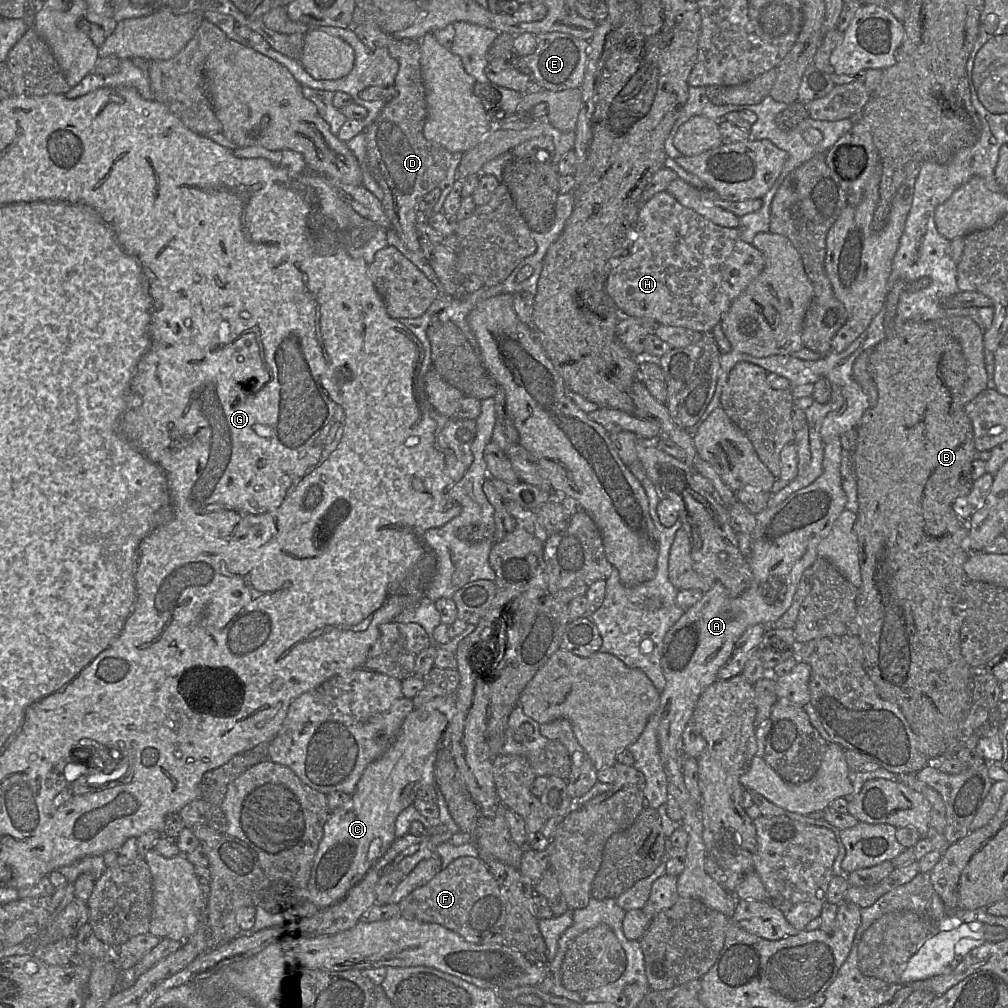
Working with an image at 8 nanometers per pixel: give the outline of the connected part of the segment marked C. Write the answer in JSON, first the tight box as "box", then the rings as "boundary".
{"box":[306,692,456,908],"boundary":[[[456,692],[449,694],[444,697],[437,697],[420,708],[414,709],[403,721],[400,732],[397,735],[396,739],[392,743],[392,745],[387,749],[387,751],[380,756],[378,759],[371,762],[362,773],[355,791],[350,795],[349,800],[338,807],[335,810],[332,810],[326,820],[324,825],[323,837],[319,843],[314,862],[311,869],[310,878],[308,881],[308,886],[306,890],[306,899],[307,902],[313,904],[317,908],[325,908],[332,906],[334,903],[341,900],[348,891],[358,883],[366,873],[374,866],[374,864],[385,854],[390,845],[395,839],[395,821],[398,815],[401,813],[403,809],[411,805],[414,800],[417,798],[417,791],[423,786],[434,785],[435,784],[435,760],[438,753],[438,750],[441,746],[443,746],[443,740],[446,734],[446,731],[449,727],[449,724],[455,714],[456,708]]]}

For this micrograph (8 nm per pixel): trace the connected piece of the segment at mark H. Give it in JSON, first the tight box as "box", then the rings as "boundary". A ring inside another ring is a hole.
{"box":[606,191,765,333],"boundary":[[[666,191],[655,194],[641,205],[634,228],[634,243],[630,253],[626,257],[616,258],[615,262],[617,263],[611,269],[606,280],[606,292],[622,316],[647,317],[654,320],[657,324],[684,327],[699,333],[712,332],[714,326],[721,322],[723,314],[728,311],[732,301],[745,291],[748,285],[761,273],[765,265],[763,254],[752,244],[742,241],[737,228],[722,227],[714,224],[694,210],[680,204]]]}

